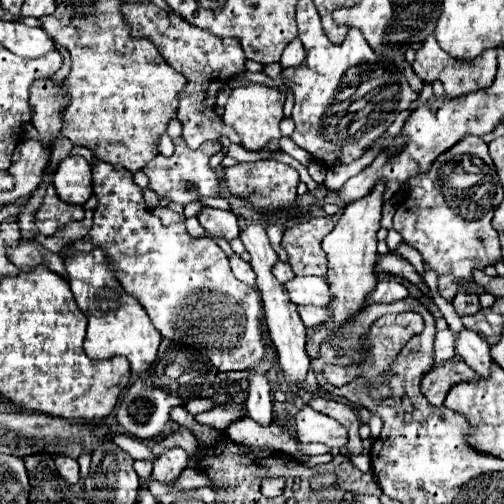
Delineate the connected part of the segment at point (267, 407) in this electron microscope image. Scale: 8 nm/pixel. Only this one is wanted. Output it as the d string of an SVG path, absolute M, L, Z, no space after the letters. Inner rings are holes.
M252 373L248 377L249 395L246 400L246 410L252 420L258 424L270 424L273 412L273 399L270 395L270 385L265 377L260 373Z

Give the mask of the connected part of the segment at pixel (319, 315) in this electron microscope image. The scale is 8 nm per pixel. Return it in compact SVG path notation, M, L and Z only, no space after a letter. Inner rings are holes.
M298 306L298 312L300 312L300 318L306 328L314 328L328 318L328 312L324 308L316 308L316 306Z

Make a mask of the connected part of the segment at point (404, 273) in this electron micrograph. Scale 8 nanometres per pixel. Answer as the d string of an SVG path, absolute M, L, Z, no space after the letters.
M386 254L380 258L380 264L378 264L378 270L382 272L388 272L392 276L400 276L412 284L416 284L418 288L426 290L426 284L420 280L418 272L414 270L414 266L406 260L406 258L400 258L400 256L394 256L394 254Z

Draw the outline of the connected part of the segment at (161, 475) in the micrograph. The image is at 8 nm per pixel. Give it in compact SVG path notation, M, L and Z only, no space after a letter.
M172 448L154 462L152 480L160 484L174 484L188 464L188 454L182 448Z

